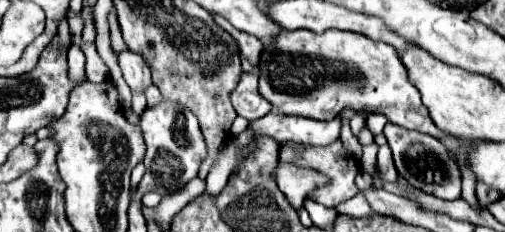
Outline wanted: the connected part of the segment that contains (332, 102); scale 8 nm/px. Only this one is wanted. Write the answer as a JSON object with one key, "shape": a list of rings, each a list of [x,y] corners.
{"shape":[[[282,31],[276,37],[276,43],[270,45],[260,59],[260,95],[268,99],[272,105],[278,105],[274,111],[280,115],[298,115],[298,117],[310,117],[316,121],[330,121],[336,115],[340,115],[344,109],[364,111],[364,113],[382,113],[388,117],[390,123],[396,123],[406,129],[416,129],[422,133],[428,133],[436,139],[442,139],[442,143],[456,155],[460,161],[462,171],[462,199],[476,211],[482,209],[476,197],[476,181],[474,173],[466,165],[468,153],[454,141],[454,137],[446,137],[444,131],[440,131],[434,121],[428,115],[428,109],[420,101],[418,89],[408,81],[408,71],[404,63],[398,57],[398,51],[382,41],[370,41],[368,37],[346,33],[346,31],[326,31],[326,33],[310,33],[310,31]]]}

